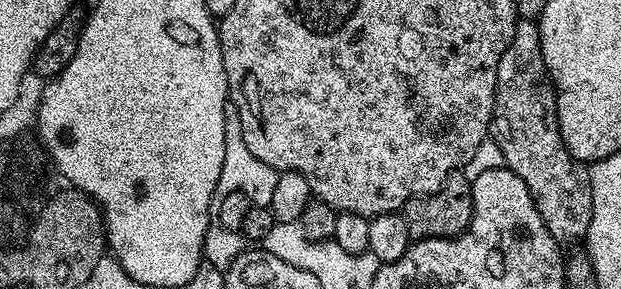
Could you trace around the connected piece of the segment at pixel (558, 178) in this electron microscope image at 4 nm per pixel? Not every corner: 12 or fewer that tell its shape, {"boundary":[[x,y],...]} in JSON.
{"boundary":[[516,20],[489,133],[549,235],[582,242],[591,171],[557,123],[539,26]]}

